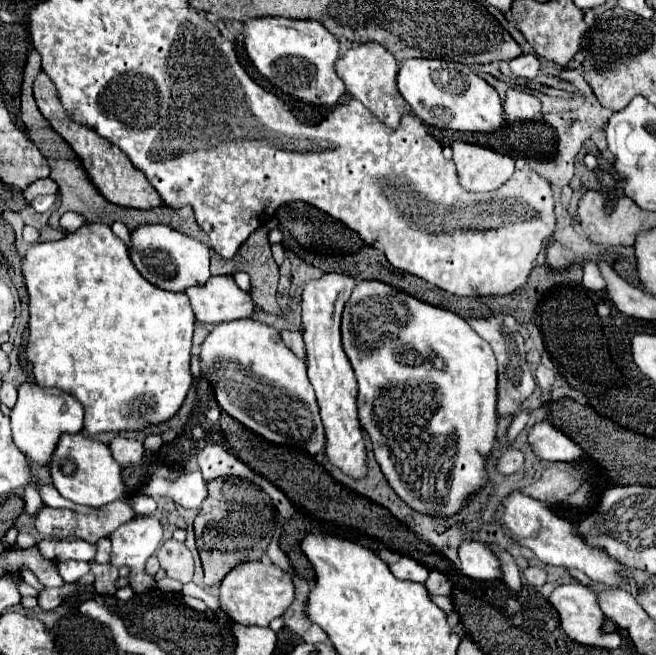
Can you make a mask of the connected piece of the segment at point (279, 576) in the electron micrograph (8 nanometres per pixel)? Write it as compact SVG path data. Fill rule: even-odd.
M246 561L234 567L220 585L220 603L226 615L242 625L266 627L274 617L280 617L294 601L292 577L274 563Z

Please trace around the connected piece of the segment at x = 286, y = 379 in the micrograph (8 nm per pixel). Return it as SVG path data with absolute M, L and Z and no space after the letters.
M250 317L216 325L202 343L200 363L210 387L214 389L218 407L226 411L232 419L238 419L242 425L246 425L254 433L278 445L298 447L298 449L308 451L310 455L316 455L324 449L326 445L324 427L318 415L314 389L306 377L306 365L282 343L280 333L272 325L250 319Z

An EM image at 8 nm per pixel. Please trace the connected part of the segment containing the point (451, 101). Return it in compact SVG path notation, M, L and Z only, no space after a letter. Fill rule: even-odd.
M410 59L398 71L398 91L412 107L414 115L434 127L452 131L490 133L504 125L502 99L498 93L466 65L438 59Z

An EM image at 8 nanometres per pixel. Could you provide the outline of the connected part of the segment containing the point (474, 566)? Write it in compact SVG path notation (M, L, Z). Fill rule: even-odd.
M466 539L466 543L462 543L462 547L458 549L458 557L462 571L472 579L496 581L502 577L496 555L476 539Z

